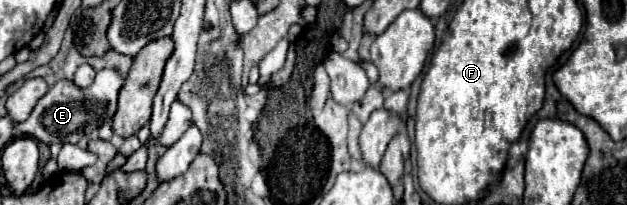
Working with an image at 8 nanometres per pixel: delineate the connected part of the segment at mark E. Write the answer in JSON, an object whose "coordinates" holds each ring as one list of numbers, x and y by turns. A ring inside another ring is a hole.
{"coordinates":[[100,70,96,80,88,88,78,88,70,80,56,82,36,104,28,120,20,122,18,128,22,134,32,136,44,144,78,144,80,138,98,130,108,118,116,114,116,100,118,92,124,86,124,74,118,70]]}

